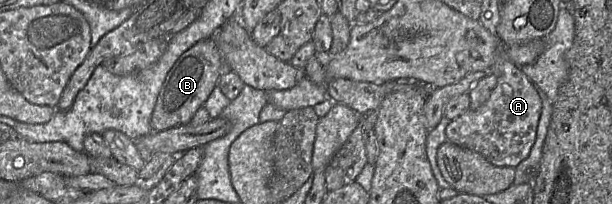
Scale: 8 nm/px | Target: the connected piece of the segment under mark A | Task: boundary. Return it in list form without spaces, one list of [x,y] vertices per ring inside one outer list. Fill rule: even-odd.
[[[510,60],[496,61],[492,65],[492,72],[498,76],[498,80],[489,99],[478,108],[469,108],[458,117],[450,120],[445,134],[447,141],[481,154],[495,166],[515,168],[527,158],[536,140],[542,101],[534,83],[521,70],[520,66]]]

